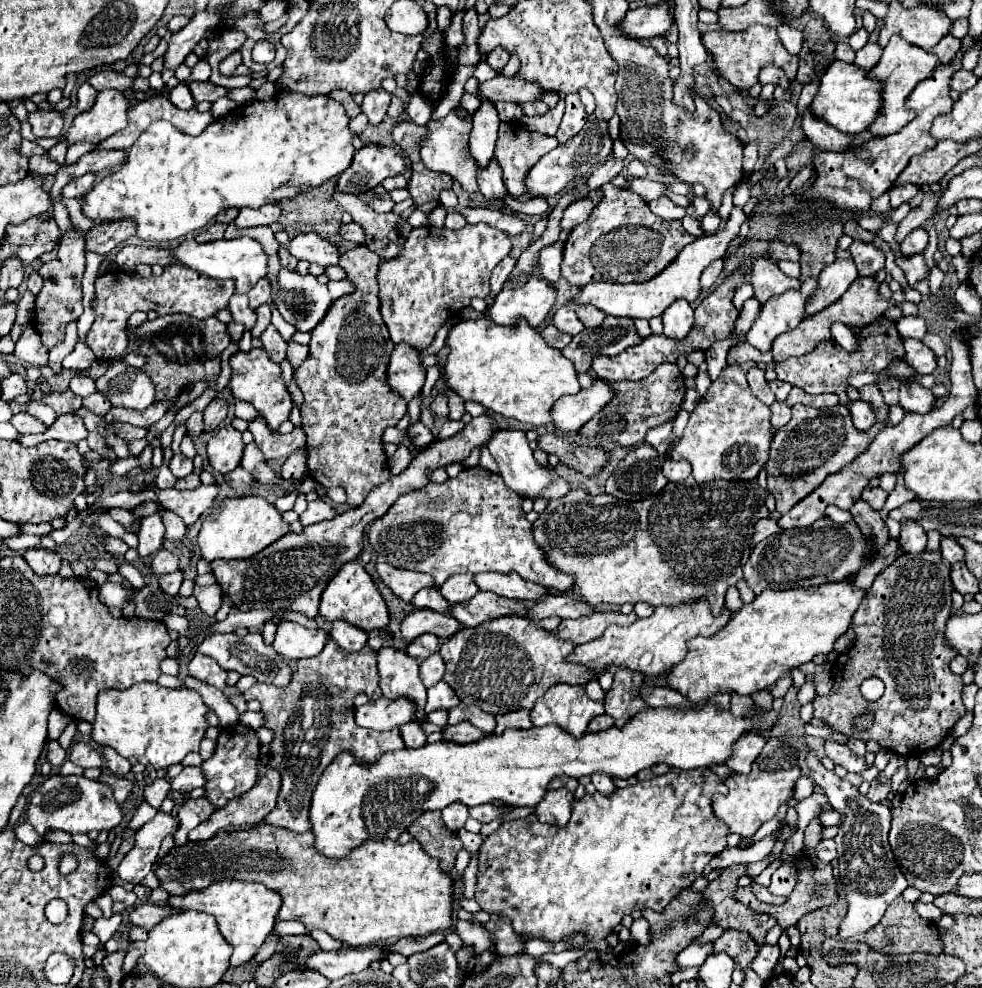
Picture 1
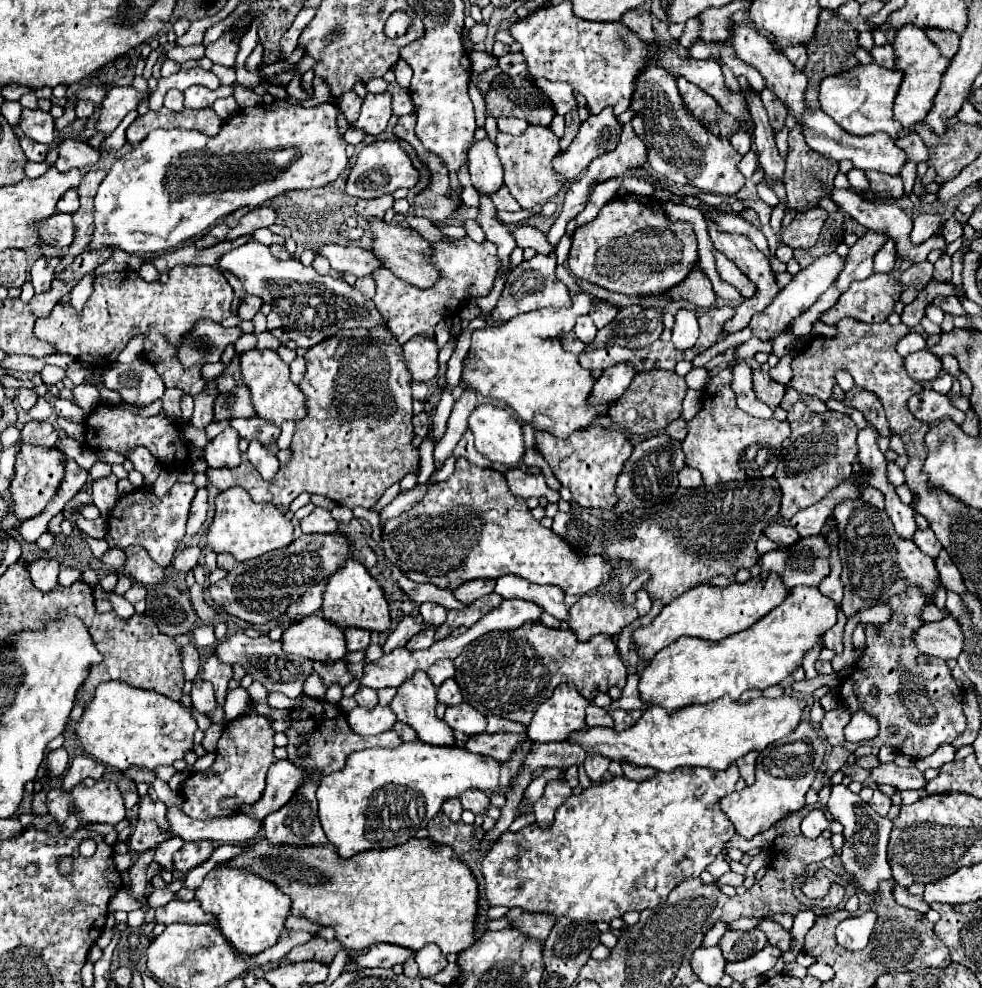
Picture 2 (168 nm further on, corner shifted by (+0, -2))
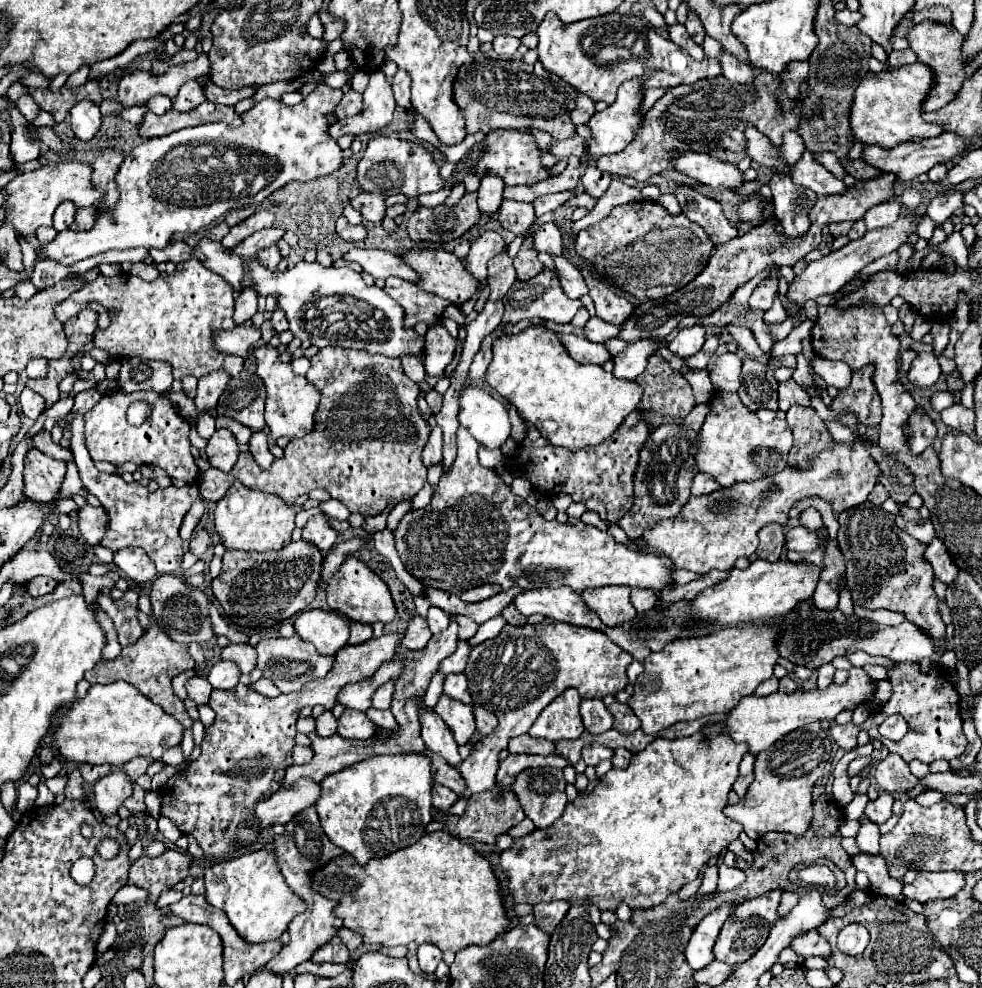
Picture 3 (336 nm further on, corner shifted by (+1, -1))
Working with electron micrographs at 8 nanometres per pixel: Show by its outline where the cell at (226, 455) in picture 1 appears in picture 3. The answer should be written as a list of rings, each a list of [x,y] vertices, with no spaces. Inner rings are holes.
[[[218,429],[210,437],[210,441],[208,441],[204,451],[208,455],[210,465],[220,469],[220,471],[224,471],[224,473],[228,473],[236,465],[238,453],[240,453],[238,443],[236,443],[236,439],[232,437],[232,433],[228,429]]]

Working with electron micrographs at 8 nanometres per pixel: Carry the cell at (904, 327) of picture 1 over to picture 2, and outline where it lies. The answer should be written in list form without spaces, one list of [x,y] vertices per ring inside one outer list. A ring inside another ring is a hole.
[[[909,332],[907,336],[903,336],[903,338],[897,342],[897,352],[899,352],[901,356],[907,356],[907,354],[911,354],[911,352],[915,352],[915,350],[921,350],[921,348],[925,348],[925,338],[923,338],[923,334],[919,334],[919,332]]]

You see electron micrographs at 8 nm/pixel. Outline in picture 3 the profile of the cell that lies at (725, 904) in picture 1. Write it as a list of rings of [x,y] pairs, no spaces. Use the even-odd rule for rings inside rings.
[[[812,929],[812,931],[808,931],[808,933],[800,935],[800,937],[796,937],[790,947],[792,947],[796,953],[804,955],[804,957],[812,957],[812,955],[814,955],[814,957],[828,959],[828,957],[832,955],[828,941],[826,941],[816,929]]]

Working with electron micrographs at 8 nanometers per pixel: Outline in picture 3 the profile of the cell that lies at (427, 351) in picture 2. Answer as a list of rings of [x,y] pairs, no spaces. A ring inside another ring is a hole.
[[[432,325],[426,333],[426,351],[424,367],[428,375],[442,375],[444,369],[452,363],[456,351],[456,339],[446,331],[444,325]]]

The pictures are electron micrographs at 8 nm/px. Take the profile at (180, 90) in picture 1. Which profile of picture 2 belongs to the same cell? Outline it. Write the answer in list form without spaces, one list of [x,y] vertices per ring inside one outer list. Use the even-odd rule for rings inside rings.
[[[169,90],[167,96],[165,96],[165,106],[169,110],[181,110],[181,108],[185,108],[185,104],[183,104],[183,92]]]

